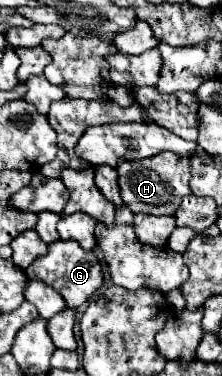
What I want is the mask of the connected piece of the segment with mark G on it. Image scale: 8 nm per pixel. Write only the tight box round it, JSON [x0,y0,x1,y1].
[26,240,104,308]

